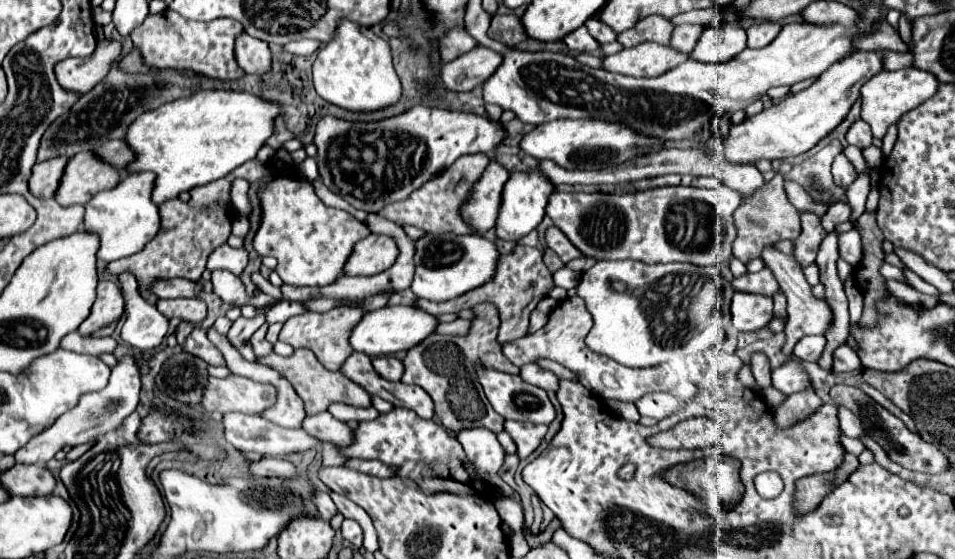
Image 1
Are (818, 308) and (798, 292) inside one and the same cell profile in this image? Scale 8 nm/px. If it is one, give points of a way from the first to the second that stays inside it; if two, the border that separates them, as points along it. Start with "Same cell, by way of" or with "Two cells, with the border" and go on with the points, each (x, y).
Same cell, by way of (808, 300)

